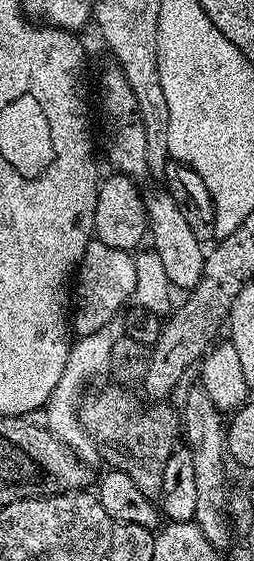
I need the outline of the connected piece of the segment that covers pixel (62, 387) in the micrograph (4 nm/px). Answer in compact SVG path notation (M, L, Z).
M107 320L104 326L88 329L87 333L76 337L71 342L71 351L65 360L65 372L61 372L61 380L57 380L57 388L49 396L45 413L45 425L54 437L61 439L66 446L70 446L72 451L84 464L99 462L101 455L99 447L93 444L93 440L83 431L83 426L79 422L79 408L85 397L83 389L87 386L90 378L95 378L99 373L104 373L109 364L109 352L113 352L113 344L117 344L119 338L124 337L125 326L122 321Z

